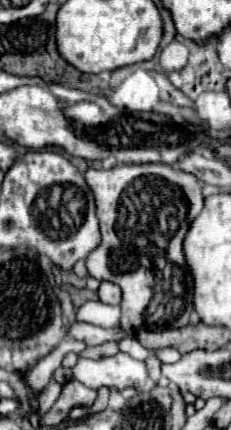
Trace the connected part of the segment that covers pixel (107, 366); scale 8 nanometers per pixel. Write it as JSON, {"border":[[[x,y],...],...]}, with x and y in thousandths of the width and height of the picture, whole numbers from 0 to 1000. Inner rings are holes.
{"border":[[[515,819],[506,828],[437,837],[342,833],[333,851],[316,856],[316,874],[385,902],[463,898],[532,907],[550,898],[584,898],[593,907],[610,907],[636,879],[636,856],[619,842],[576,837],[558,823]]]}

